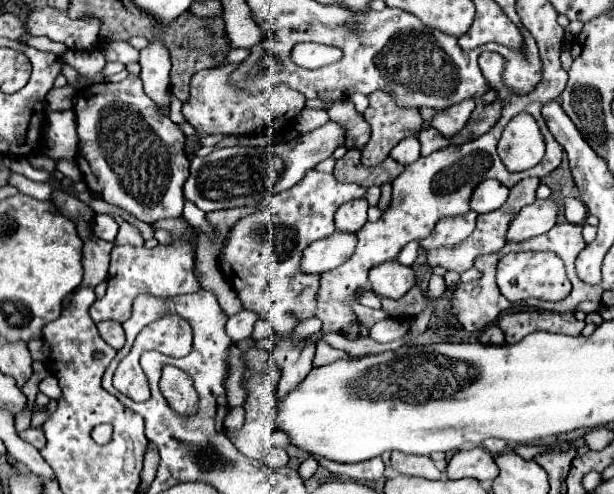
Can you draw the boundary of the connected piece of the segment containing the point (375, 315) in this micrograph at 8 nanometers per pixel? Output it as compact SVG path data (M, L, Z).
M355 303L351 307L355 312L359 323L368 329L378 321L388 317L382 309L371 309L359 303Z

